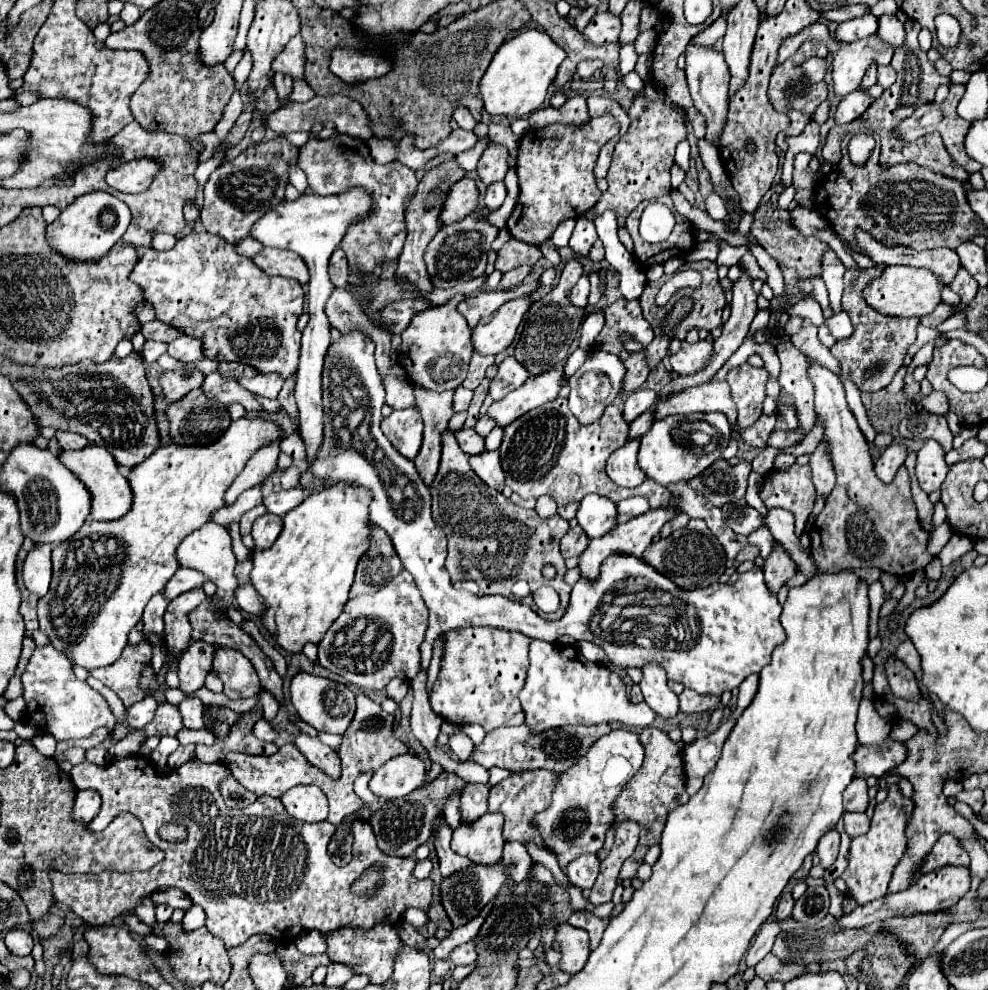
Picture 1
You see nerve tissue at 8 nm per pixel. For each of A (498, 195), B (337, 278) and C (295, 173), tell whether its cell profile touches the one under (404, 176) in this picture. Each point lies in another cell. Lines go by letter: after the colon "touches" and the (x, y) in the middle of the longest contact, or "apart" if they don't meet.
A: apart
B: touches (345, 256)
C: touches (305, 175)

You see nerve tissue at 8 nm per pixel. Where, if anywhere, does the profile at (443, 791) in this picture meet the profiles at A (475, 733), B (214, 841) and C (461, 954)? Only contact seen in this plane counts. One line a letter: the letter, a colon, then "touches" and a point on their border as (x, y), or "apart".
A: apart
B: touches (379, 846)
C: apart

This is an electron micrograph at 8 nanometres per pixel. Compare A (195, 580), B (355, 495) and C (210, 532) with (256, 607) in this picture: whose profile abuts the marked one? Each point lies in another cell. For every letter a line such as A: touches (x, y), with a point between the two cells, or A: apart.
A: apart
B: touches (260, 597)
C: touches (235, 603)

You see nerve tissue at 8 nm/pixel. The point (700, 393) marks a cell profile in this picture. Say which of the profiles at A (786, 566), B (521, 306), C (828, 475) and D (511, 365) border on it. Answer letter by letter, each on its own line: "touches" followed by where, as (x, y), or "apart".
A: apart
B: apart
C: apart
D: apart

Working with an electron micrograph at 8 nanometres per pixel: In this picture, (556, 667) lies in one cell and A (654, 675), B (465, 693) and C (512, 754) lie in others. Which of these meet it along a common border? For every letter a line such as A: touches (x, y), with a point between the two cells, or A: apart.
A: touches (650, 707)
B: touches (524, 682)
C: touches (562, 726)

